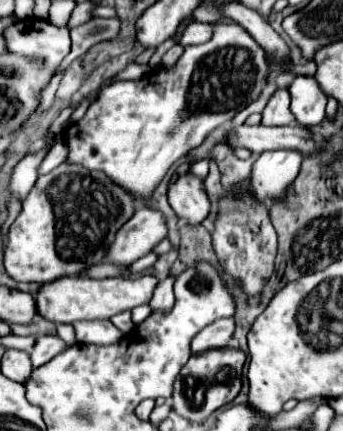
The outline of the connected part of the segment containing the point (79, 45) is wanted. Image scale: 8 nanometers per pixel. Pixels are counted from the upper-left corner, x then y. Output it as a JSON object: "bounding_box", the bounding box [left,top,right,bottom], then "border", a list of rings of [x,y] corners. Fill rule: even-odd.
{"bounding_box":[54,18,118,74],"border":[[[92,18],[84,24],[80,24],[78,28],[70,28],[70,34],[72,34],[72,50],[66,56],[66,60],[56,68],[54,74],[60,74],[74,58],[82,56],[94,44],[104,42],[104,40],[112,40],[118,34],[118,20],[116,18],[108,18],[108,20],[106,18]]]}

